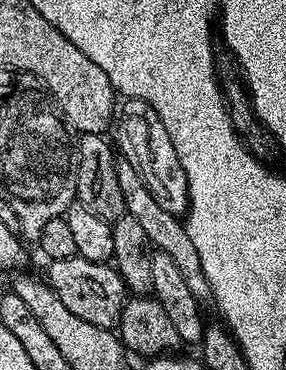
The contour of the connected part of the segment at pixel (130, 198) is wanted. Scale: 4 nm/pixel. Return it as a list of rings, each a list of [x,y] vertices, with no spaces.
[[[128,159],[115,160],[118,173],[118,185],[122,185],[124,206],[127,214],[142,225],[149,241],[155,250],[166,253],[174,265],[178,265],[178,273],[182,273],[182,281],[186,281],[190,293],[194,293],[197,303],[204,305],[212,298],[210,281],[206,281],[206,273],[202,273],[202,261],[198,261],[198,249],[194,249],[194,241],[190,241],[187,226],[177,216],[172,215],[159,198],[145,184],[143,174],[138,170],[137,164]]]

